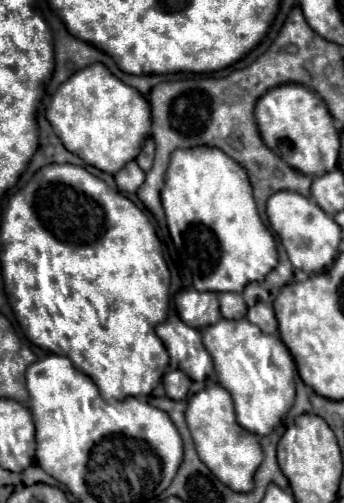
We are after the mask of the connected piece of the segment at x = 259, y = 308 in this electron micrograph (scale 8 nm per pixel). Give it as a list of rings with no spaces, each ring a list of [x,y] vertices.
[[[262,302],[254,304],[252,308],[248,308],[248,316],[246,316],[252,324],[256,324],[262,332],[268,332],[268,334],[276,334],[278,328],[276,328],[276,318],[274,318],[274,310]]]

